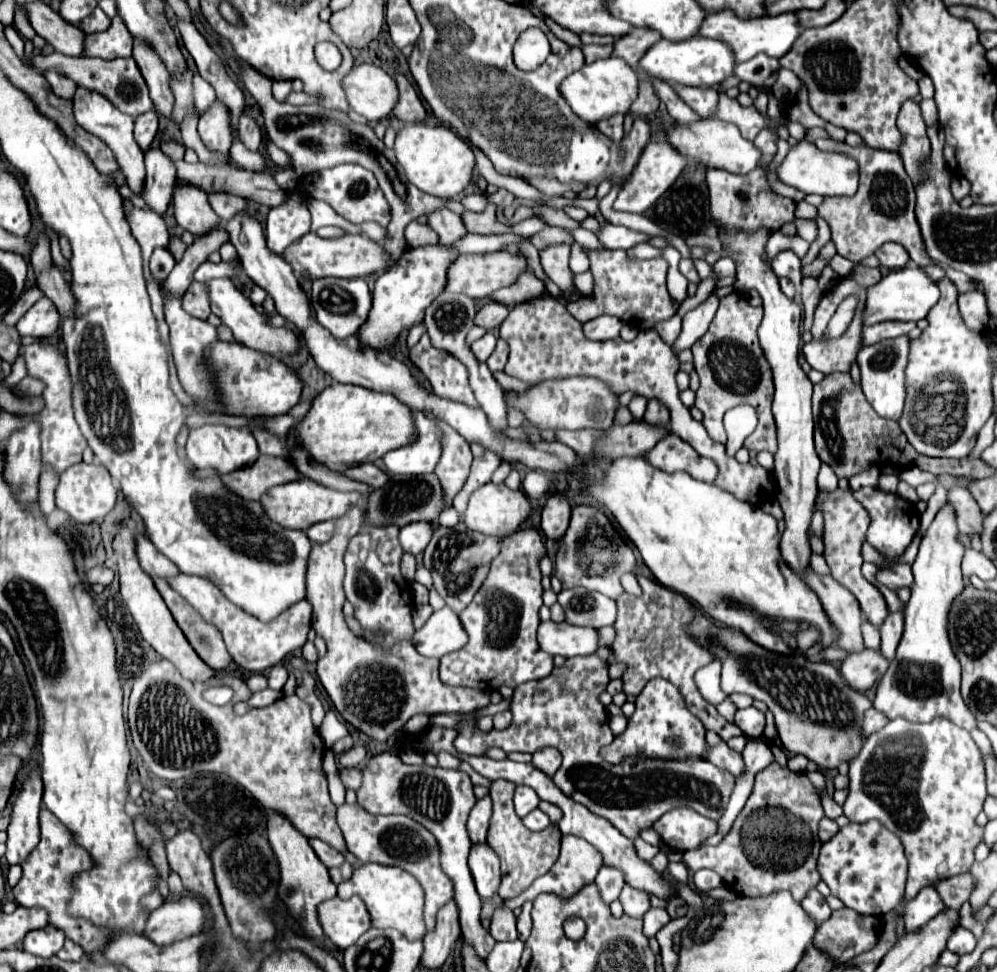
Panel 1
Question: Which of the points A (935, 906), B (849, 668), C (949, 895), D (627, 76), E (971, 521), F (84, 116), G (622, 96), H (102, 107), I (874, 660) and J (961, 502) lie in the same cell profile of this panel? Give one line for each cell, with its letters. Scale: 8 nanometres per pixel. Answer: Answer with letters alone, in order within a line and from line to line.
A
B I
C
D G
E J
F H

